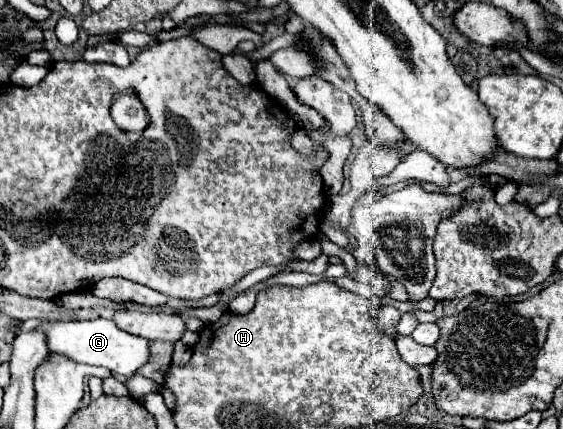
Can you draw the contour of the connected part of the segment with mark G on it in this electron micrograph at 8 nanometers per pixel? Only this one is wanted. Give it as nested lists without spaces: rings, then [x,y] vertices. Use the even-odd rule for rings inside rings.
[[[111,319],[69,321],[69,323],[43,321],[37,329],[45,331],[51,353],[57,351],[61,355],[69,355],[69,359],[75,359],[77,363],[101,365],[101,367],[107,367],[111,373],[129,377],[129,375],[135,375],[137,369],[149,361],[149,341],[121,331]]]

